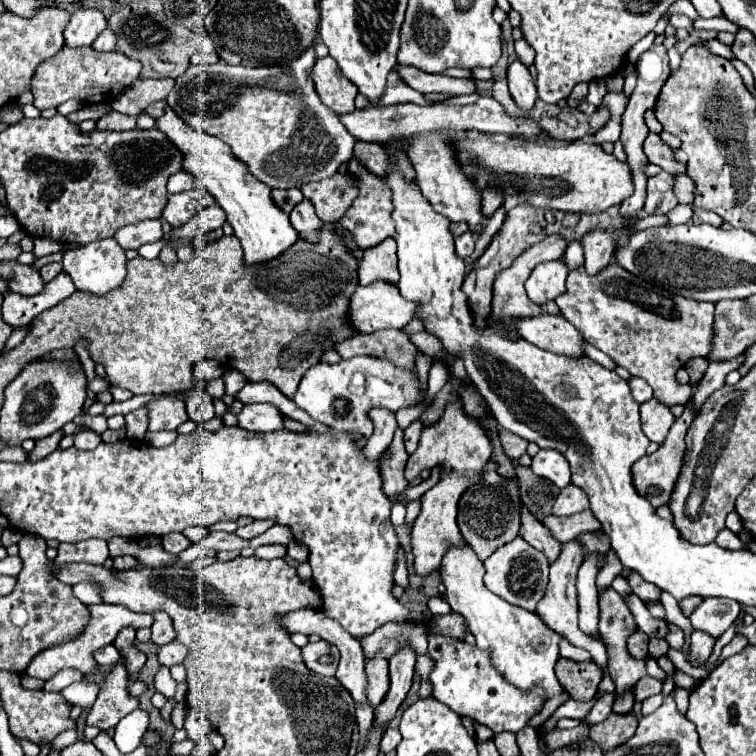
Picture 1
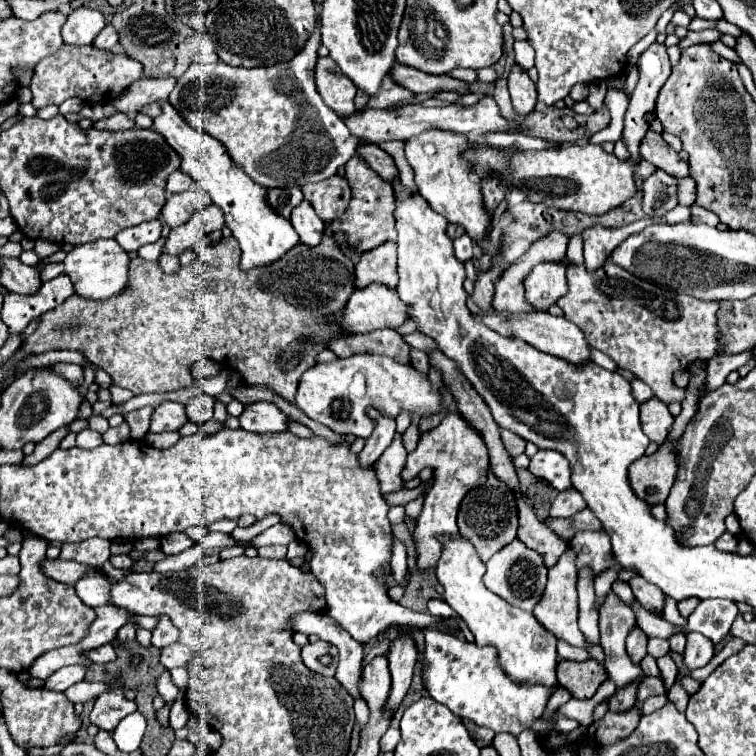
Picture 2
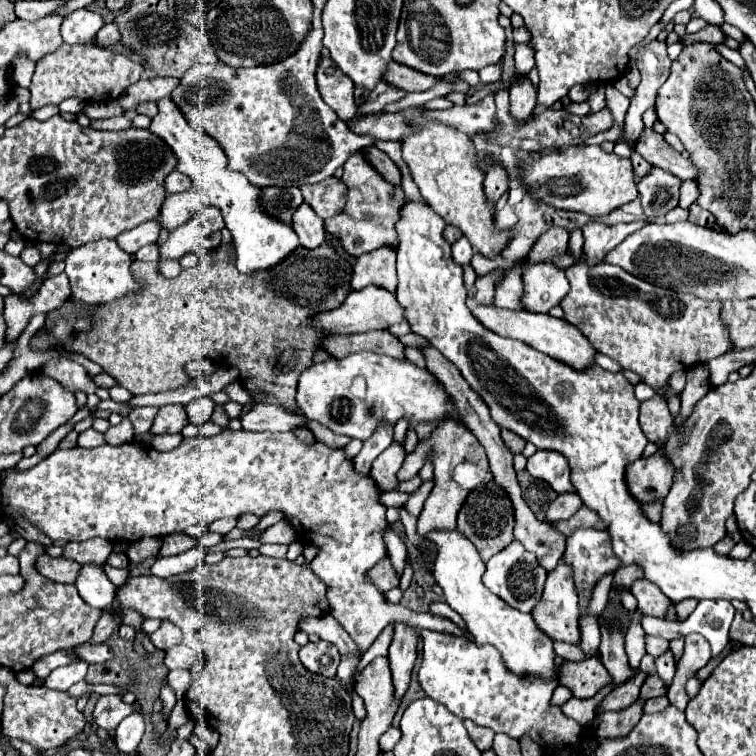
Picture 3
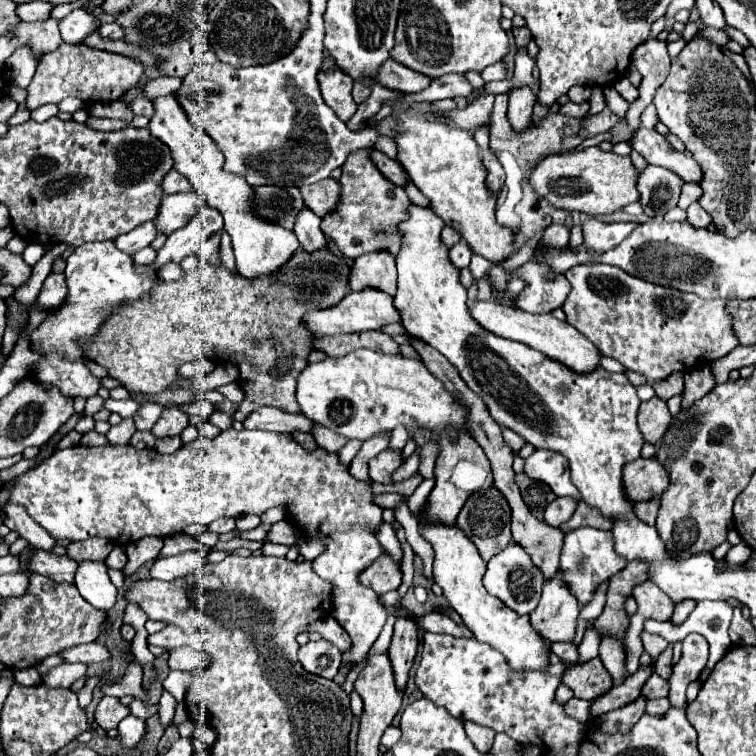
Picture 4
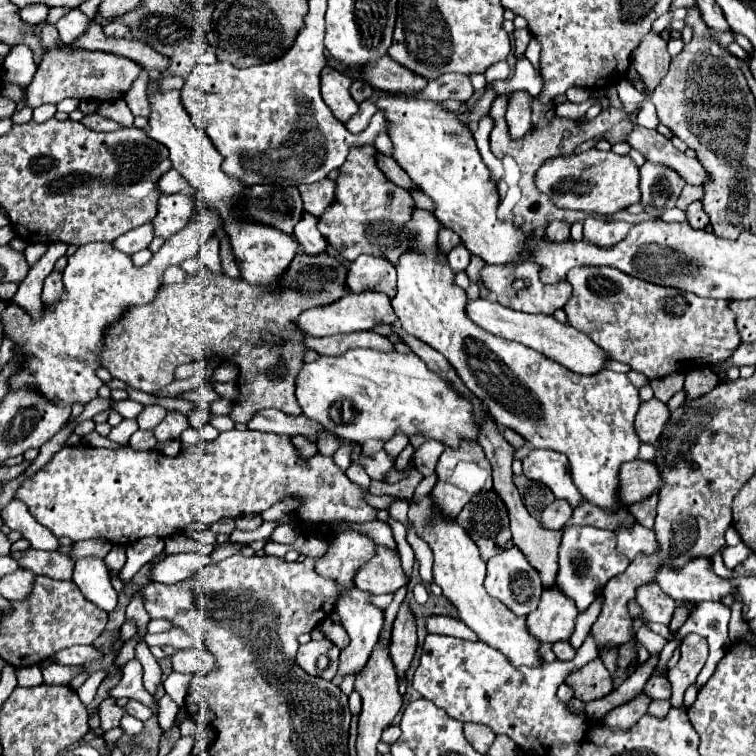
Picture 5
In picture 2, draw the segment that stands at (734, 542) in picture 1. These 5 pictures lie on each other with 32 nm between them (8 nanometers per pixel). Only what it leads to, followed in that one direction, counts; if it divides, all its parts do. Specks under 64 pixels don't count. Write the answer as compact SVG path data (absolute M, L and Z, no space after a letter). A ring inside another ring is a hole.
M724 532L724 536L720 536L720 540L716 540L714 542L716 544L716 548L720 548L720 550L726 550L726 552L732 552L732 550L736 550L738 548L738 538L734 536L734 534L730 534L730 532Z

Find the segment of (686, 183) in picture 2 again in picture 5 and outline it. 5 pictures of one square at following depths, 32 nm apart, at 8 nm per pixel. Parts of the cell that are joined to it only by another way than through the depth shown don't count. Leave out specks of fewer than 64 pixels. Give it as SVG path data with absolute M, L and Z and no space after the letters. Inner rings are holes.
M686 184L684 190L682 190L682 194L680 194L680 198L678 198L678 202L676 202L676 206L678 206L680 210L686 210L688 204L692 204L694 200L700 200L702 196L704 196L704 190L702 190L700 186Z

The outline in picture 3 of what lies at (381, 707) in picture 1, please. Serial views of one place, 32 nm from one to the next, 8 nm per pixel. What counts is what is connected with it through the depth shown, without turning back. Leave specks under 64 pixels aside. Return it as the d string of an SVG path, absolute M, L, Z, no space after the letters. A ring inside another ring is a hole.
M396 624L394 640L392 640L390 652L388 652L396 700L402 700L402 696L406 694L406 690L410 686L412 668L414 668L414 662L418 656L416 646L418 646L418 634L406 624Z

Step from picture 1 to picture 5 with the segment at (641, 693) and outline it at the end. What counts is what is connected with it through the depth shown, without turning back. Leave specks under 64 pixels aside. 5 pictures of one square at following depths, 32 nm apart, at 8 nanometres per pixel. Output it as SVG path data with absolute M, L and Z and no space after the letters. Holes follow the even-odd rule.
M652 674L650 680L644 686L644 692L650 698L670 698L670 684L668 684L668 680L664 676Z

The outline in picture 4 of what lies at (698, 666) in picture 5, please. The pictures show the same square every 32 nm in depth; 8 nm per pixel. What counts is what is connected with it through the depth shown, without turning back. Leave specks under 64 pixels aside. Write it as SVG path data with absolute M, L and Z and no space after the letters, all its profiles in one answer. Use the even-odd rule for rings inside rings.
M686 636L682 658L674 666L672 678L670 678L670 694L668 700L676 708L686 708L686 686L690 680L698 678L698 672L708 662L708 642L702 636Z

